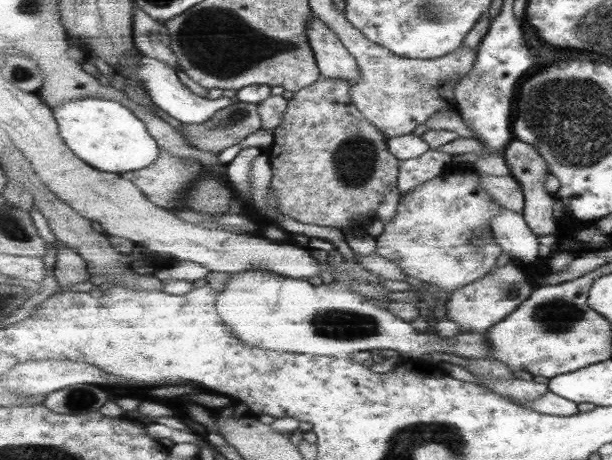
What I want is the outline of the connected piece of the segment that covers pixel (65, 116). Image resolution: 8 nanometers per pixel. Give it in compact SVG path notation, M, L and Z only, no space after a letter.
M79 98L73 102L65 102L54 109L55 118L61 127L61 136L81 160L96 167L97 170L114 174L127 174L143 170L157 162L161 152L158 140L149 132L148 126L133 110L125 104L105 98Z

